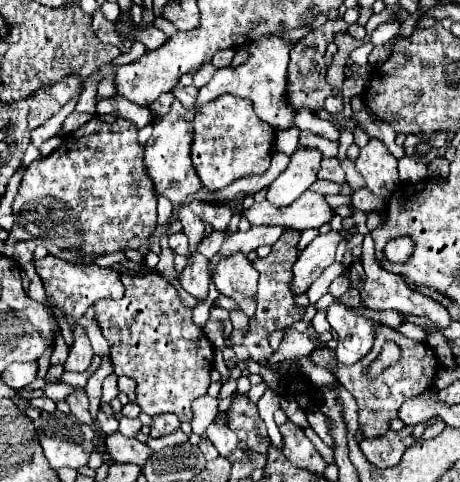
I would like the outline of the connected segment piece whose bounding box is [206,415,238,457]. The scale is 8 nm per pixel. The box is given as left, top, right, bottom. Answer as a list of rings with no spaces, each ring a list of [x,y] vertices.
[[[224,415],[218,419],[218,421],[214,421],[208,429],[206,429],[206,433],[208,433],[208,439],[214,443],[214,447],[218,449],[218,453],[220,455],[232,455],[234,453],[234,449],[238,447],[238,437],[226,427],[226,421],[224,421]]]

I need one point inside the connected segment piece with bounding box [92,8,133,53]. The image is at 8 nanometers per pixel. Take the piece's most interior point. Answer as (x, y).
(105, 31)

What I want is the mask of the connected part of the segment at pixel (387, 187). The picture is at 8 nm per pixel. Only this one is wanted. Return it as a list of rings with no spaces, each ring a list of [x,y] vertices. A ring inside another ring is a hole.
[[[370,139],[356,159],[356,169],[364,177],[366,187],[378,197],[390,197],[398,187],[398,159],[380,139]]]

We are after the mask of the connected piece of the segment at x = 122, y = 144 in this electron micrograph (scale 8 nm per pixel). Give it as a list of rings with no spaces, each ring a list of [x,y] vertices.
[[[96,118],[79,128],[73,133],[68,133],[60,147],[56,151],[52,151],[48,157],[44,159],[38,159],[38,161],[32,161],[28,167],[26,167],[26,173],[22,177],[22,183],[18,187],[18,193],[16,193],[16,199],[12,203],[12,209],[14,209],[14,225],[12,229],[8,231],[8,239],[4,241],[4,255],[12,257],[14,255],[14,249],[20,241],[28,241],[28,239],[38,239],[42,243],[46,243],[46,249],[50,255],[54,257],[60,257],[68,263],[82,263],[82,265],[92,265],[96,261],[96,257],[100,255],[108,255],[108,253],[114,253],[114,251],[128,251],[128,249],[146,249],[146,245],[150,245],[152,241],[152,235],[156,231],[156,195],[154,195],[154,187],[152,187],[152,181],[146,177],[144,173],[144,165],[142,165],[142,159],[144,159],[144,147],[138,143],[138,129],[130,121],[117,118],[117,120],[110,124],[103,122]]]

